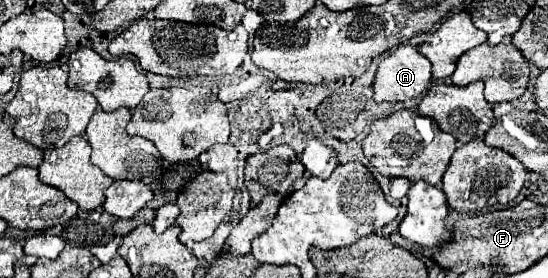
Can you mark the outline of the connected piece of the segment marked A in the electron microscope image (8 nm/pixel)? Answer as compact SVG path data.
M401 44L393 54L381 60L375 82L375 102L405 102L417 98L431 84L431 62L417 46Z

